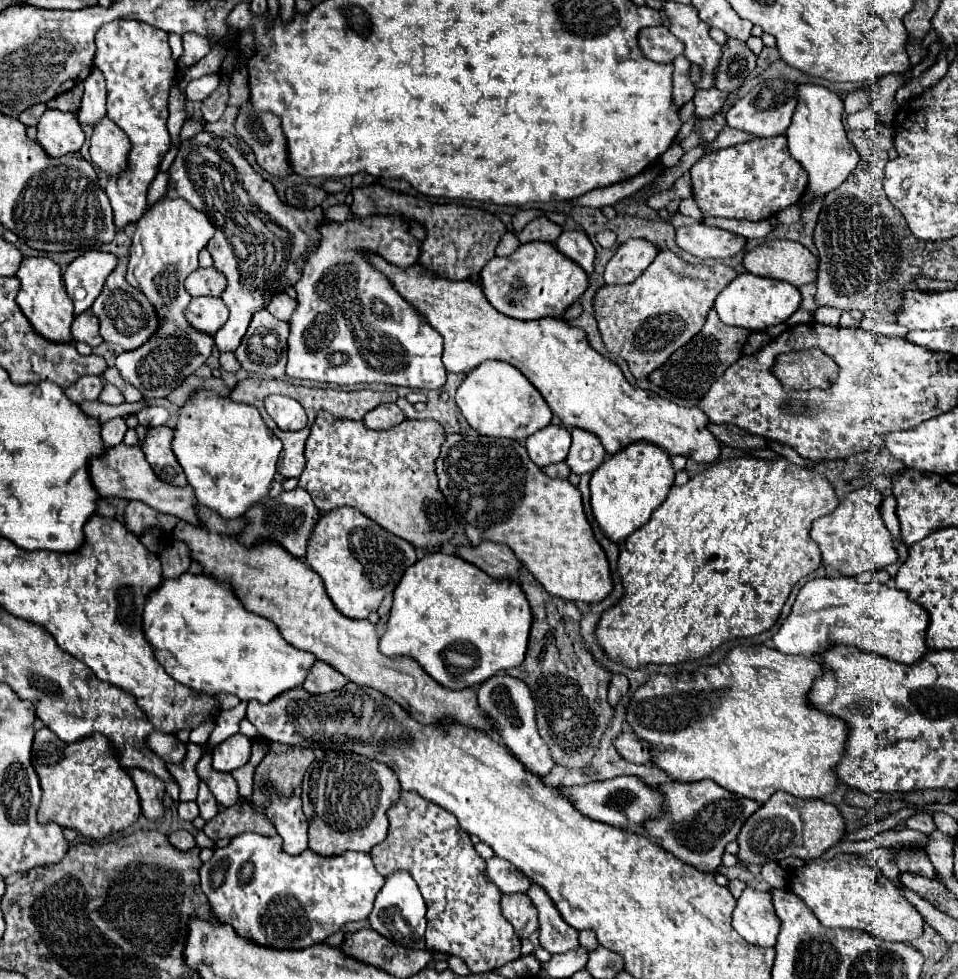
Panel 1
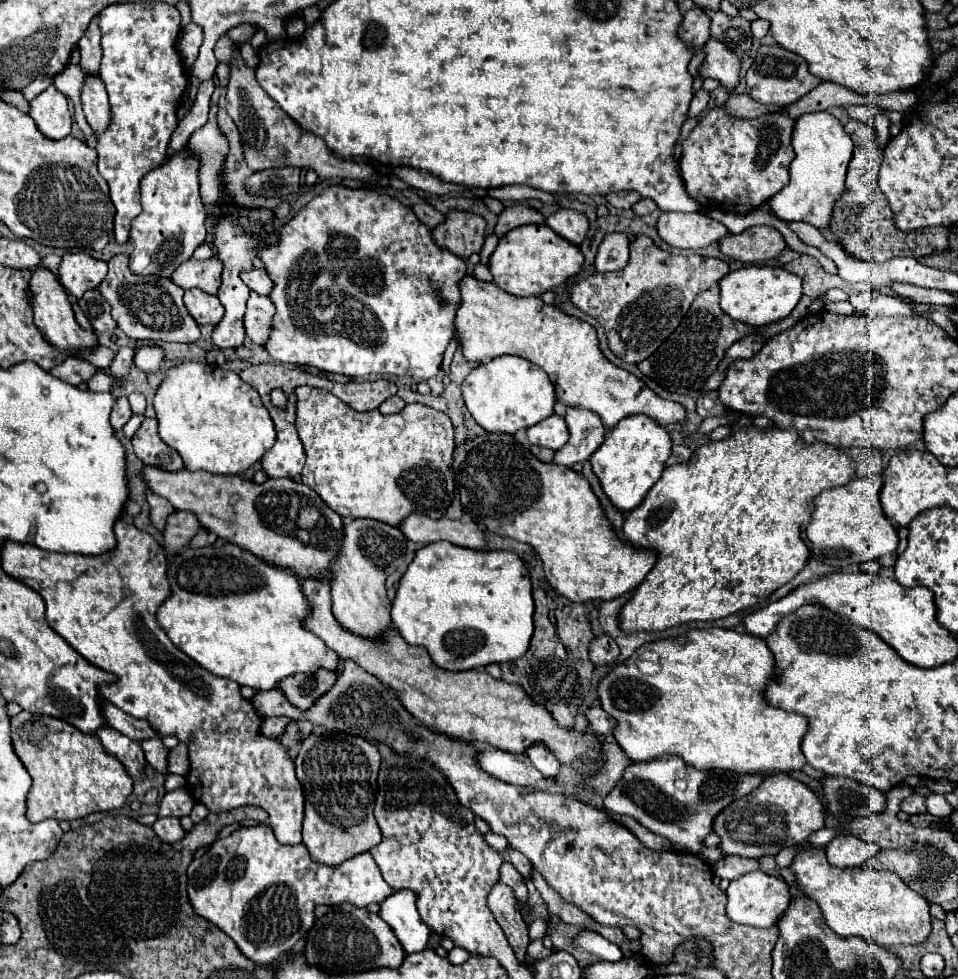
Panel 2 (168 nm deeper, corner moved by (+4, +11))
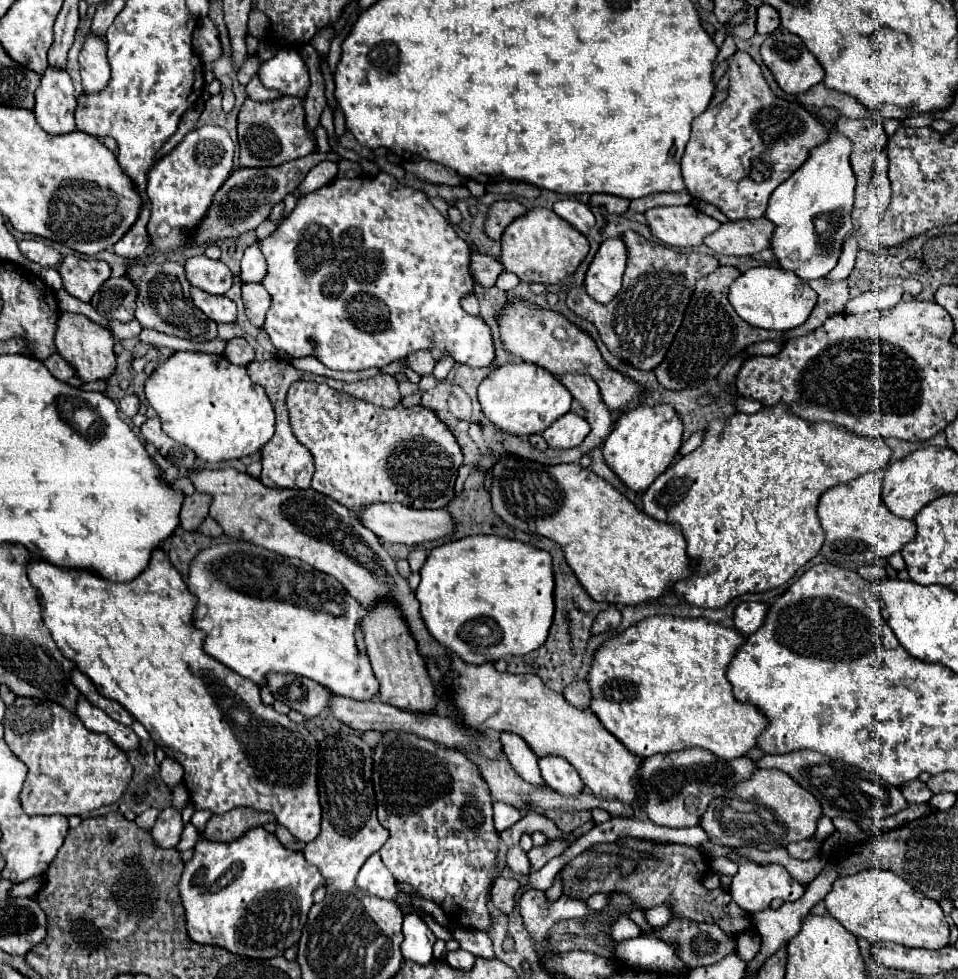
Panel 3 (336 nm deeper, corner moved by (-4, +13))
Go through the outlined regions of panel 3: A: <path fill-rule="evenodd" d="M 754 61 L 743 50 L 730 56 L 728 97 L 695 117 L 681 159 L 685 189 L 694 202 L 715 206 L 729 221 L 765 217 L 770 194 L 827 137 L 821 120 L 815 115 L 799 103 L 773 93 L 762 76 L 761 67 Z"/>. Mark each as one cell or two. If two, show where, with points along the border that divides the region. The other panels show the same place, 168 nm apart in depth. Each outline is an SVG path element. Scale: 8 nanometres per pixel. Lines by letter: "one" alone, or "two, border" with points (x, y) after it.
A: one

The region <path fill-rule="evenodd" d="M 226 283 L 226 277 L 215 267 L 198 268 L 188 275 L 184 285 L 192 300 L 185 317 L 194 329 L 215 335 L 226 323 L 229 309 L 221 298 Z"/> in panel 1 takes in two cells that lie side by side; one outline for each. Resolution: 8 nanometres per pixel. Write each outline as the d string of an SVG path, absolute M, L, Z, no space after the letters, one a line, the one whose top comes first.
M215 267L198 268L190 273L184 285L192 297L221 297L226 288L226 277Z
M192 297L185 311L185 317L194 329L215 335L229 317L229 309L221 297Z

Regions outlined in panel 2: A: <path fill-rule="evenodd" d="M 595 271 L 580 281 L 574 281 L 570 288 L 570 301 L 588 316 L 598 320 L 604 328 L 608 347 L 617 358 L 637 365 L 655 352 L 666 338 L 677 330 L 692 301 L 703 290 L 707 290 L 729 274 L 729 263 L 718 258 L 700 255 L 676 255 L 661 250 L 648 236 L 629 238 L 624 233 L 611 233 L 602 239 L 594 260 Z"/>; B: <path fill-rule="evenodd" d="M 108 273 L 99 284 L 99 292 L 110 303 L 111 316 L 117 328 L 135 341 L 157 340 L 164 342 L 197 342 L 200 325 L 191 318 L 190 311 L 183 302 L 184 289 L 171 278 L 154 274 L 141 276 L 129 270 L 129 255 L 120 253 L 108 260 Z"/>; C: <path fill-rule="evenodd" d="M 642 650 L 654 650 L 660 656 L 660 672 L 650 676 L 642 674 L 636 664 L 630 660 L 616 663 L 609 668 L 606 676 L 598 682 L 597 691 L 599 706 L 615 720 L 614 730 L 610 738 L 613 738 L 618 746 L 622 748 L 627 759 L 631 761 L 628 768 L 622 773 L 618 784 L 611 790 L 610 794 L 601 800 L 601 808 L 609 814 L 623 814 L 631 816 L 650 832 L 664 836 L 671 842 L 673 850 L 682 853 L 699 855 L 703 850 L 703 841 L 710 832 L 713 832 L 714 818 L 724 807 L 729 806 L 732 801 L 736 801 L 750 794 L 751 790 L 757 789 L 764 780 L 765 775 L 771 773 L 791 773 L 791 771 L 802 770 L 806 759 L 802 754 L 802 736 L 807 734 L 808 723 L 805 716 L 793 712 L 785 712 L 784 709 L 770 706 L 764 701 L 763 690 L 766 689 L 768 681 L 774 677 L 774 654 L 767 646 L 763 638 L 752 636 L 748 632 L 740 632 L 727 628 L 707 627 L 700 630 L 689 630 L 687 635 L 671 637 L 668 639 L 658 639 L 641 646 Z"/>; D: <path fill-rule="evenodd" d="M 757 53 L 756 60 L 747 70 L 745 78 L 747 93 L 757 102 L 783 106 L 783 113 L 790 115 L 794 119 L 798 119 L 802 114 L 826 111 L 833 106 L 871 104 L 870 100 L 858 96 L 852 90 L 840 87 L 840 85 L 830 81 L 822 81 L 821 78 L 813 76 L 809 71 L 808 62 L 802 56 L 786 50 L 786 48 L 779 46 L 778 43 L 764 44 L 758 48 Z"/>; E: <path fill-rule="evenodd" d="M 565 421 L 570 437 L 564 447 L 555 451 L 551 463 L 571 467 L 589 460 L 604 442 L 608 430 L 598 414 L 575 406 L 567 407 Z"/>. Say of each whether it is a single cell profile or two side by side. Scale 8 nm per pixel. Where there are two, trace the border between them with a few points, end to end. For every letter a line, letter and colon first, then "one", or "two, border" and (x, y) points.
A: two, border (631, 238), (629, 258), (623, 267), (604, 273), (594, 272)
B: one
C: two, border (631, 761), (645, 761), (661, 754), (674, 754), (698, 769), (761, 772), (764, 775)
D: two, border (823, 81), (797, 101), (790, 103), (784, 108)
E: one

